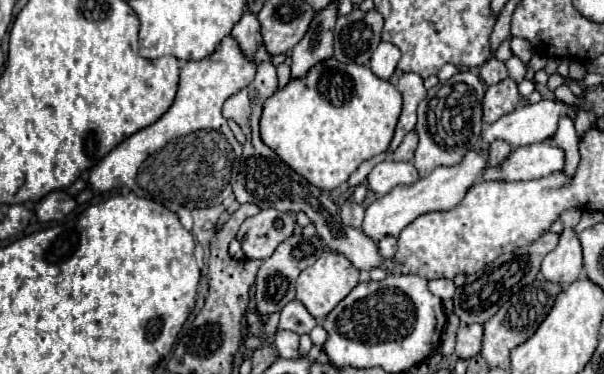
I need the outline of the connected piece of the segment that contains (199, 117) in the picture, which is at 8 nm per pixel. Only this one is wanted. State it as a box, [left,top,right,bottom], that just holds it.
[89,36,257,210]

